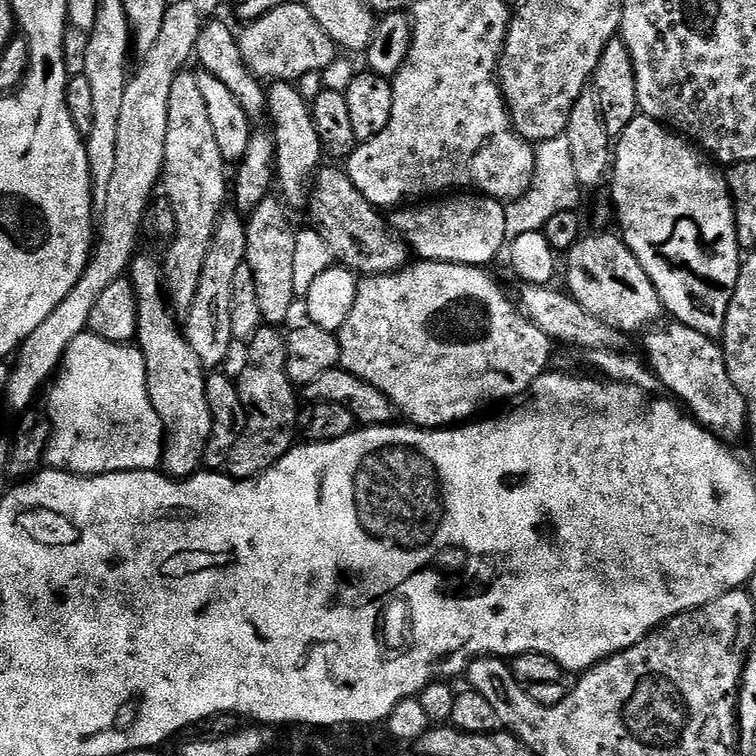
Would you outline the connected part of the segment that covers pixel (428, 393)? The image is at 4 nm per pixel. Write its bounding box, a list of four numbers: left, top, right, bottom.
[338,260,553,428]

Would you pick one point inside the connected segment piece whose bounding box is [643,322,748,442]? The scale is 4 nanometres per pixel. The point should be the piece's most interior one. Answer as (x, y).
(693, 366)

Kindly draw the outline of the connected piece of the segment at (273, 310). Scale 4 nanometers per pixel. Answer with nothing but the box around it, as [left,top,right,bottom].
[246,200,298,326]

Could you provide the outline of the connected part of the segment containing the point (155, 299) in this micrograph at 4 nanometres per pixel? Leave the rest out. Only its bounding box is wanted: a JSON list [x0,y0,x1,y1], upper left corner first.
[130,255,210,478]

